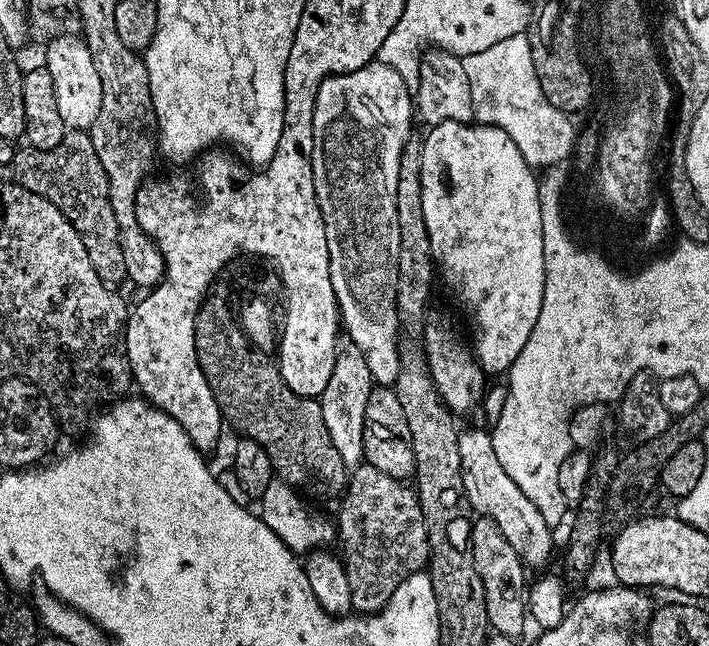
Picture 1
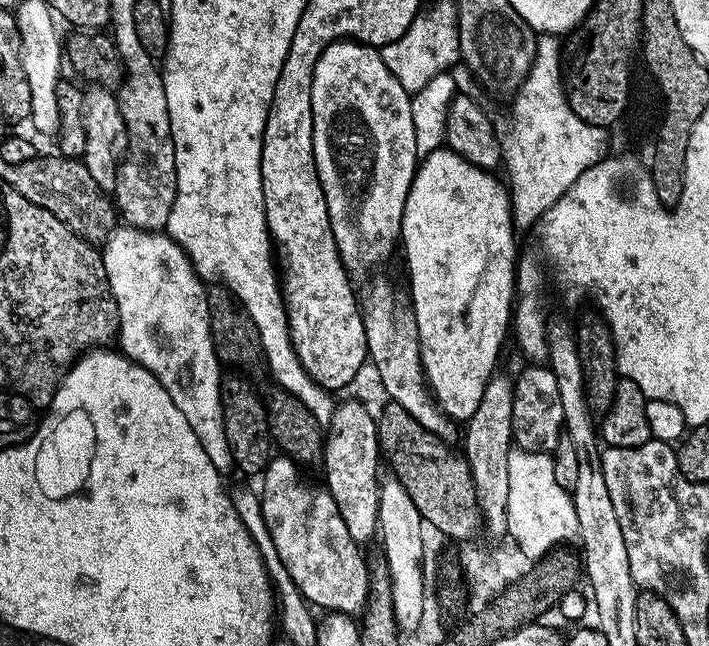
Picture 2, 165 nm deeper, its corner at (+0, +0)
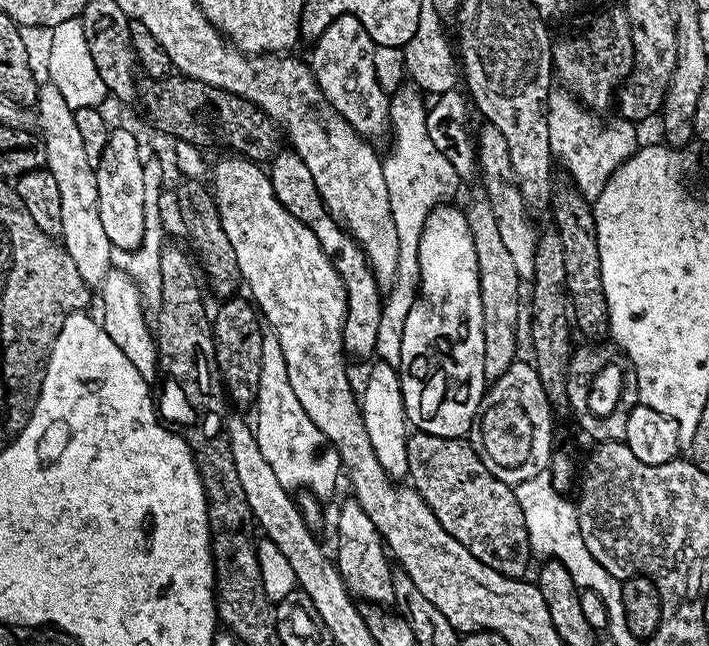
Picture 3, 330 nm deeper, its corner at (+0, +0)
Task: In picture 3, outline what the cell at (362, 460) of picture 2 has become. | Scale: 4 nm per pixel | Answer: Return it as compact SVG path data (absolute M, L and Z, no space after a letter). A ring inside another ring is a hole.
M348 498L336 516L334 563L353 597L361 596L361 601L369 605L394 605L394 586L392 585L394 568L386 555L385 542L374 526L374 522L370 522L370 514L362 510L362 506L355 498Z

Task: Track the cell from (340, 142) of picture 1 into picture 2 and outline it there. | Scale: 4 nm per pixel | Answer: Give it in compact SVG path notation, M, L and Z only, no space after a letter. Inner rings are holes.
M350 39L326 46L312 79L312 141L316 173L338 254L349 277L364 276L391 254L395 244L397 247L406 198L418 167L412 96L386 70L386 62L375 47Z

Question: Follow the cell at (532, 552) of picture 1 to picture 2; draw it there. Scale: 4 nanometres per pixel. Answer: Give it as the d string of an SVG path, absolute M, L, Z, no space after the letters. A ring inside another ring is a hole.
M376 280L368 288L368 293L363 293L361 312L363 314L364 329L366 330L368 357L371 364L378 374L378 378L389 395L388 398L395 404L402 406L407 413L420 426L430 430L435 436L439 437L444 443L453 443L453 439L458 436L458 428L455 421L449 419L444 412L437 407L436 401L432 399L428 391L427 381L424 378L424 368L421 366L420 339L418 338L417 322L413 317L410 304L396 293L396 288L388 280Z

